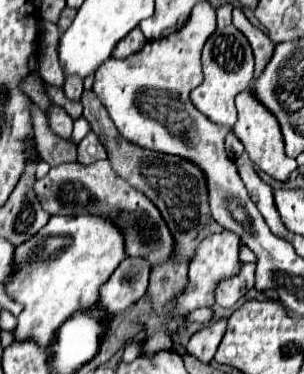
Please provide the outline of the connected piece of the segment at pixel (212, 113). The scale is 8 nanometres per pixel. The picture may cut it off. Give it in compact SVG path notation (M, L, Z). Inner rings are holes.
M232 24L222 30L216 30L204 44L202 70L204 70L204 82L190 92L192 104L214 124L232 128L236 124L234 98L238 92L250 86L252 74L254 74L254 56L246 36Z

